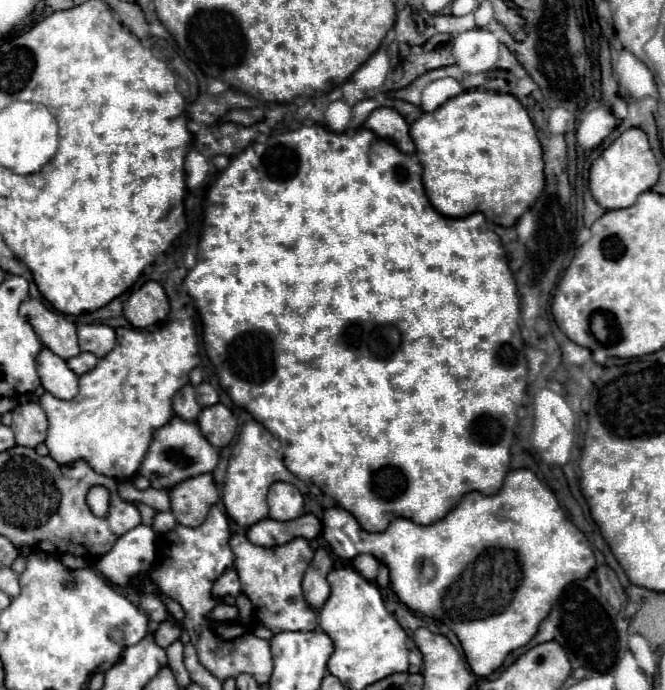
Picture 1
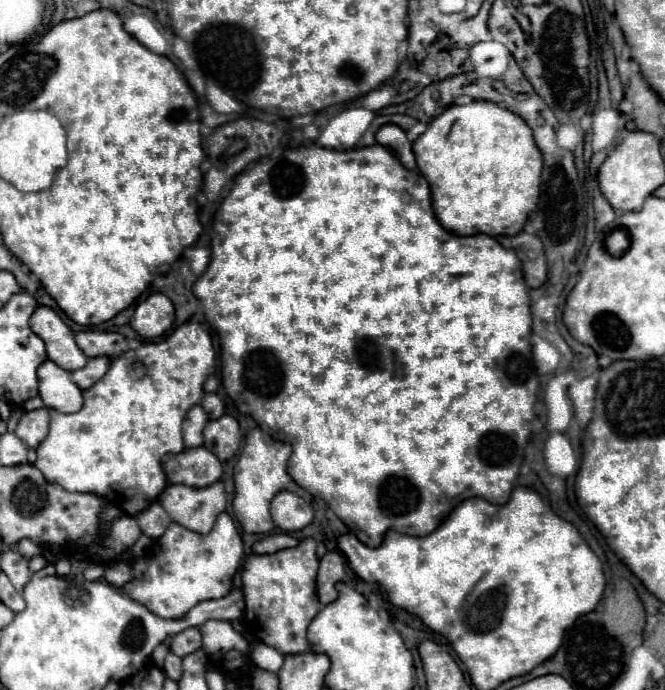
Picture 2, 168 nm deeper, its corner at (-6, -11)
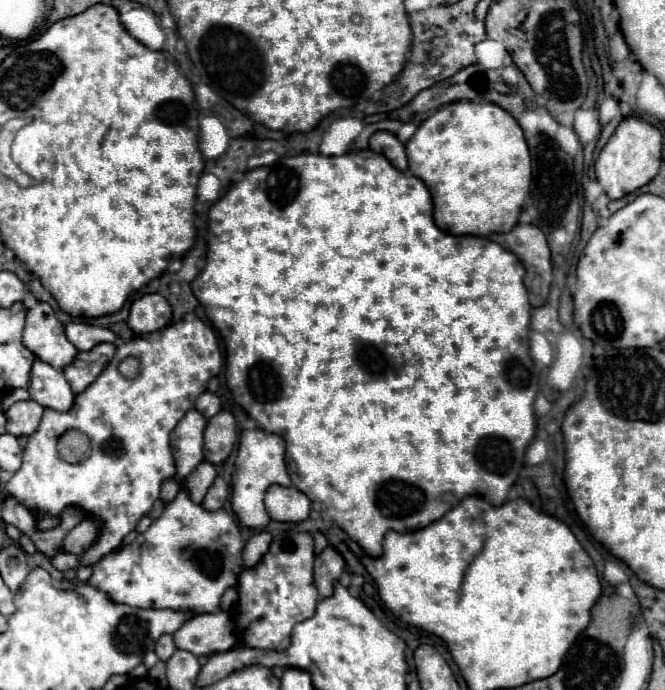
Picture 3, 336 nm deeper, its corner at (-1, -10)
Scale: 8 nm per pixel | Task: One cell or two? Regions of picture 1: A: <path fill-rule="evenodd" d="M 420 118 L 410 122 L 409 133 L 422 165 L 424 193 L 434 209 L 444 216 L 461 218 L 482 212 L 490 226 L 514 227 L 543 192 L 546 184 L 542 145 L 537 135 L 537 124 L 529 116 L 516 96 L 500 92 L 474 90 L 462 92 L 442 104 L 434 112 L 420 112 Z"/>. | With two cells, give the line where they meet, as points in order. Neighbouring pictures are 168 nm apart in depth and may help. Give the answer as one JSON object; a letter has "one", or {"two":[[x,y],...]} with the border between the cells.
{"A":"one"}

